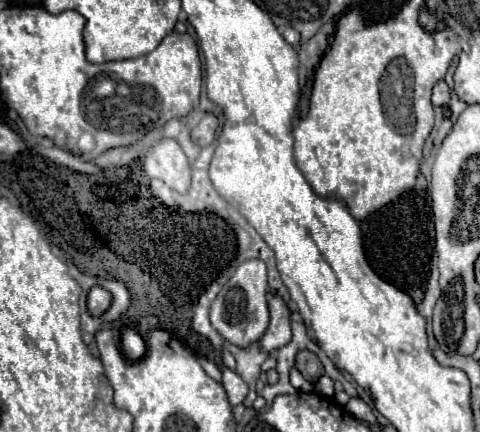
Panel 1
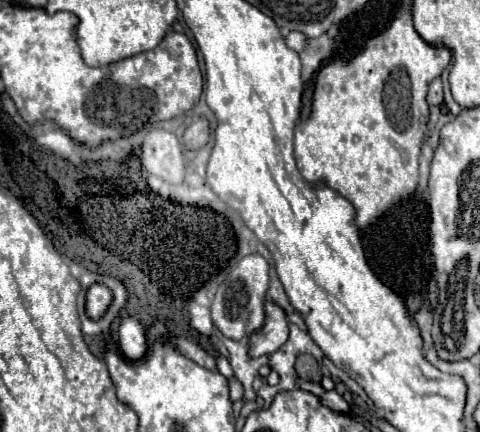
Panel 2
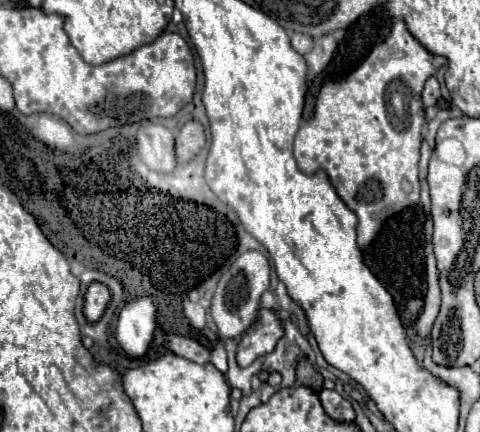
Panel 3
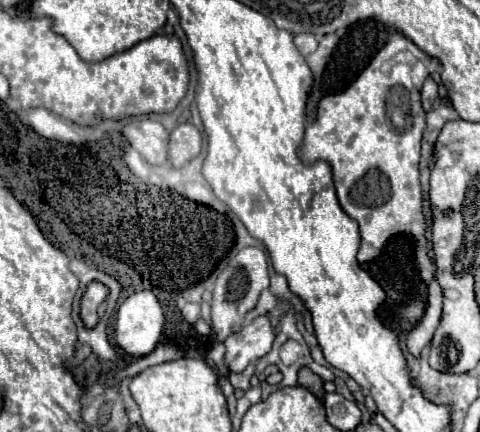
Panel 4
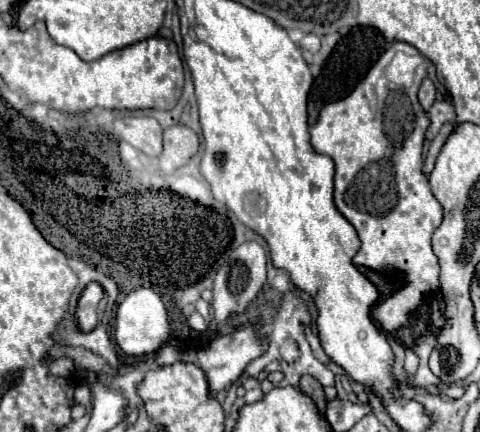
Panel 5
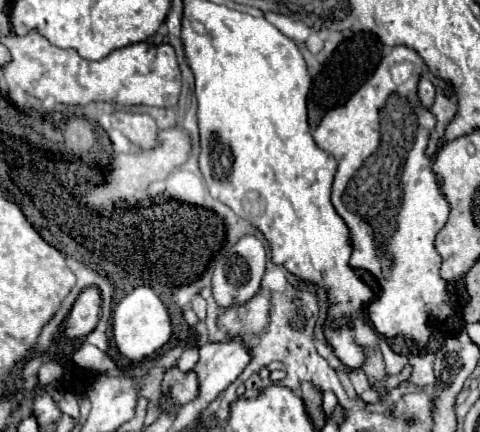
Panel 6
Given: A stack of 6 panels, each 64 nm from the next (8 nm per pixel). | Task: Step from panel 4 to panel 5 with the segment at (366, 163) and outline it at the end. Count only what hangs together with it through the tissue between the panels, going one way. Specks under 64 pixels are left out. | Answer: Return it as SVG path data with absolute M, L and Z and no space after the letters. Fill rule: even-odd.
M400 40L392 42L346 98L322 106L318 122L310 128L314 152L330 156L336 164L336 208L356 228L362 242L354 264L378 272L402 270L406 274L406 286L382 300L372 312L378 326L386 332L406 326L420 300L438 292L440 286L438 258L432 252L430 238L442 222L442 206L432 196L428 178L422 174L422 142L430 120L418 102L418 88L430 64L414 46ZM396 52L422 58L410 86L394 84L384 76L384 68Z

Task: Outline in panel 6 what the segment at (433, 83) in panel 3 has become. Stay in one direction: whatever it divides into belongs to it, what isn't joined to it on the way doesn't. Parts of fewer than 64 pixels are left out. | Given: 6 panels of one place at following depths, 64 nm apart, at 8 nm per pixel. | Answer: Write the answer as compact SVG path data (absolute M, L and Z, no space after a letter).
M422 78L418 84L418 98L424 108L432 108L434 104L434 84L428 78Z

